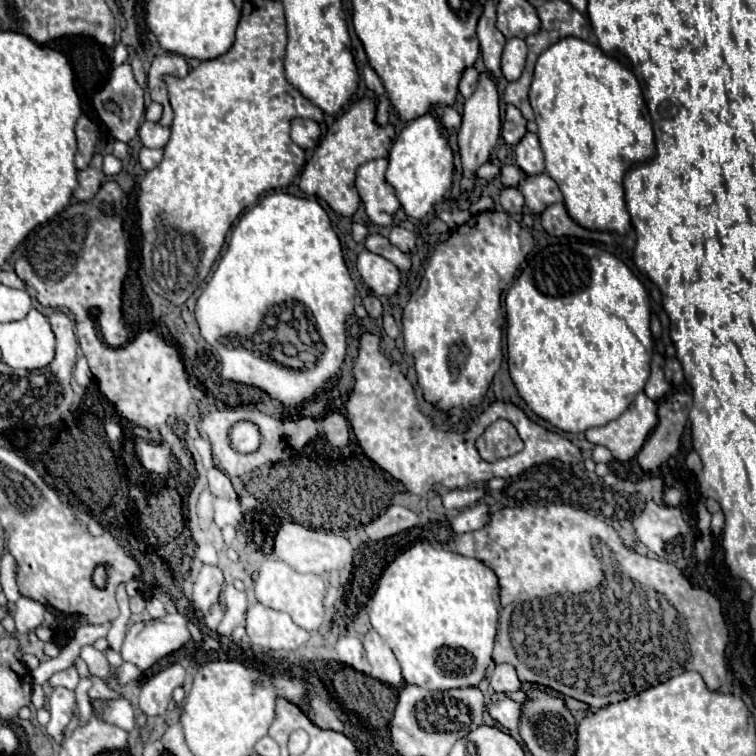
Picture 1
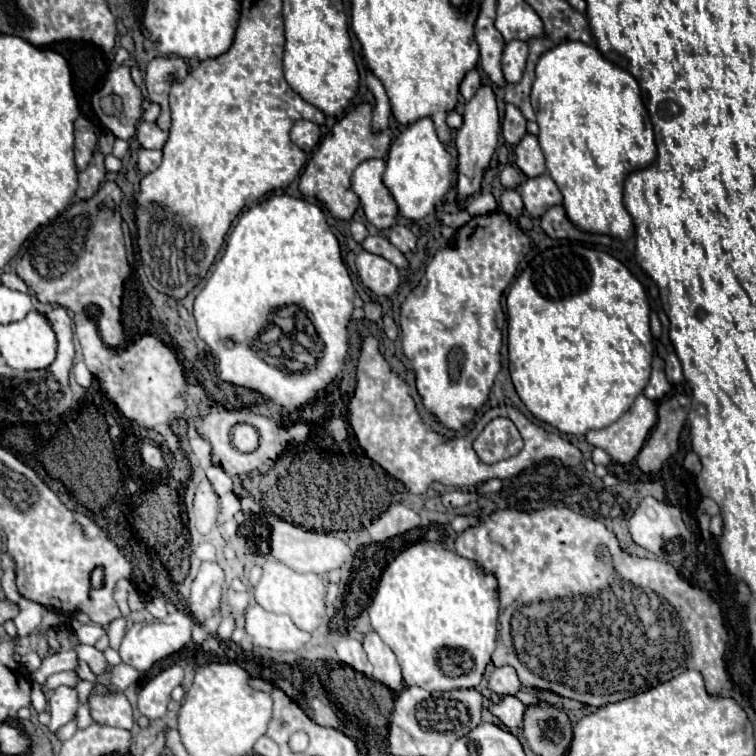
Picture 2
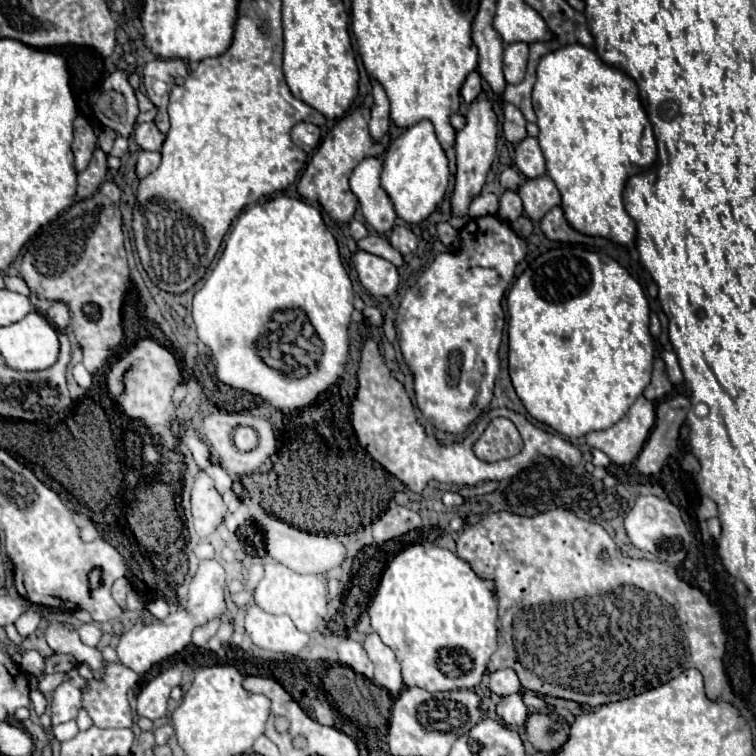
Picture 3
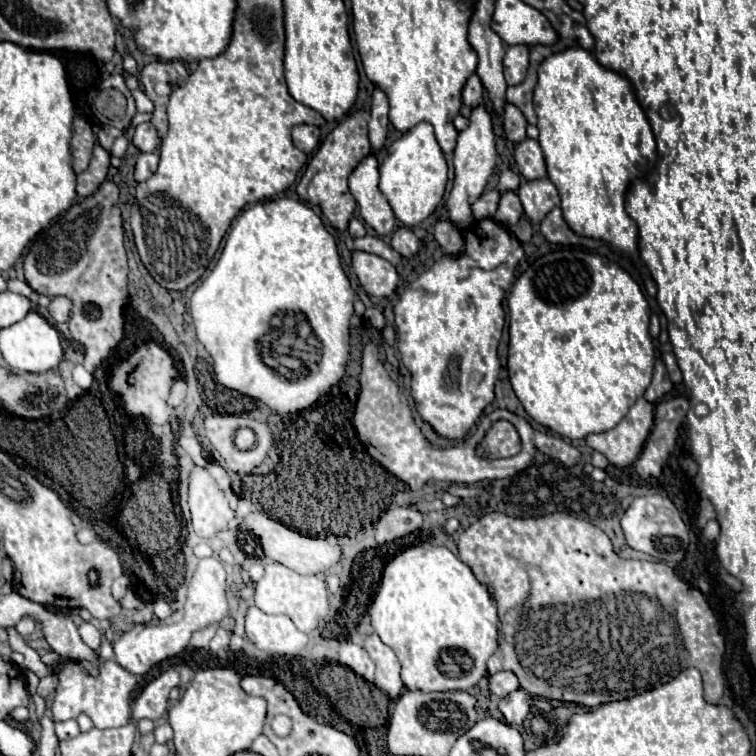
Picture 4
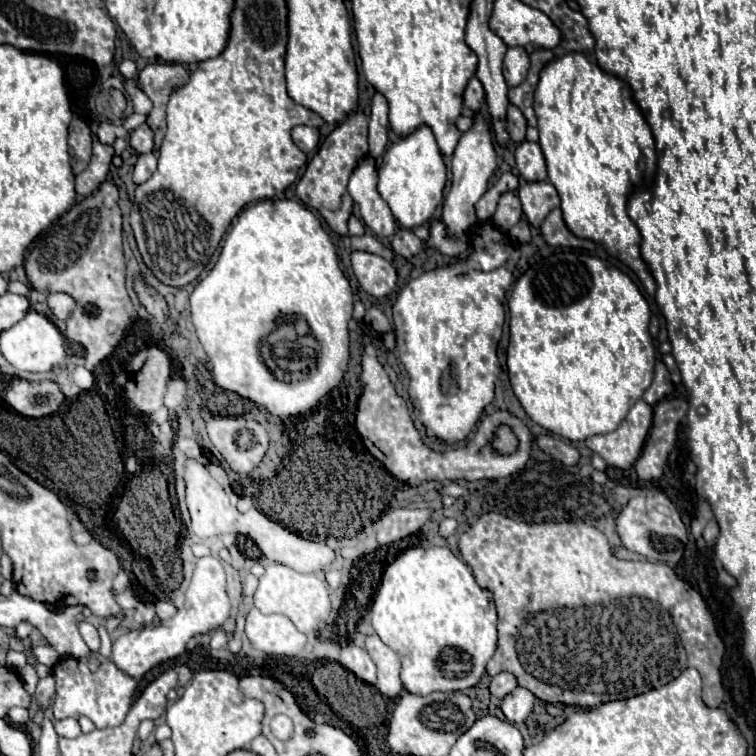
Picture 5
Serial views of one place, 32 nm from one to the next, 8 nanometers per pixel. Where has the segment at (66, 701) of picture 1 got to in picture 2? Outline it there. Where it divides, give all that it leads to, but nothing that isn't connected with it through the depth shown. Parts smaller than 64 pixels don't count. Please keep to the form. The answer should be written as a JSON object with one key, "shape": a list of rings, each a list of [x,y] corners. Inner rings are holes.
{"shape":[[[58,686],[48,704],[50,704],[50,714],[52,714],[48,730],[54,734],[62,724],[76,718],[78,692],[74,686]]]}

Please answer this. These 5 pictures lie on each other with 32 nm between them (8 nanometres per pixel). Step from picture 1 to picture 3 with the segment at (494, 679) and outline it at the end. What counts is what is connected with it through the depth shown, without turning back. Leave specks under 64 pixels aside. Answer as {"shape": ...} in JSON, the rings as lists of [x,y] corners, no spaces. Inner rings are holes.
{"shape":[[[506,668],[506,670],[498,670],[490,674],[490,690],[498,696],[508,696],[512,692],[520,692],[522,686],[516,672]]]}

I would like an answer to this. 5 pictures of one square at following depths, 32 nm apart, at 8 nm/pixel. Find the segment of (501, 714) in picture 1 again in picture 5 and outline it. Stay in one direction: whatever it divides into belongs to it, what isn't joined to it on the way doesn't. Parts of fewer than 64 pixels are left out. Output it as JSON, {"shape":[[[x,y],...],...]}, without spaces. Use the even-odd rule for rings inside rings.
{"shape":[[[518,686],[518,688],[514,688],[514,690],[502,700],[502,706],[500,706],[500,708],[502,708],[502,712],[504,712],[504,716],[506,716],[508,722],[512,722],[512,724],[522,724],[522,722],[526,722],[526,718],[530,716],[530,712],[532,712],[532,708],[534,708],[534,702],[536,702],[536,696],[534,696],[530,690]]]}

